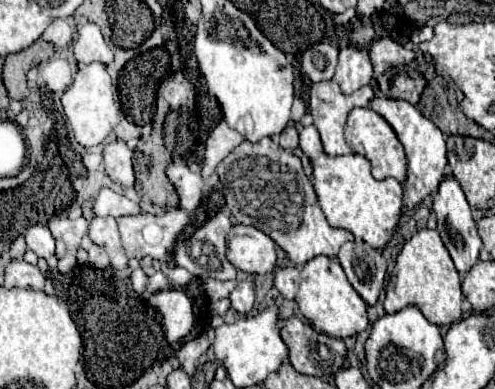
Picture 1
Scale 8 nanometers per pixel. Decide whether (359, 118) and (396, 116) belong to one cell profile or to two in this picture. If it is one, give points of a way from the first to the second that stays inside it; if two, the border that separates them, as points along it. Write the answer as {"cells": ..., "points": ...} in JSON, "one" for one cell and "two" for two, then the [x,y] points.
{"cells":"two","points":[[370,107],[390,123],[400,143],[403,145],[407,157],[407,179],[403,184]]}

